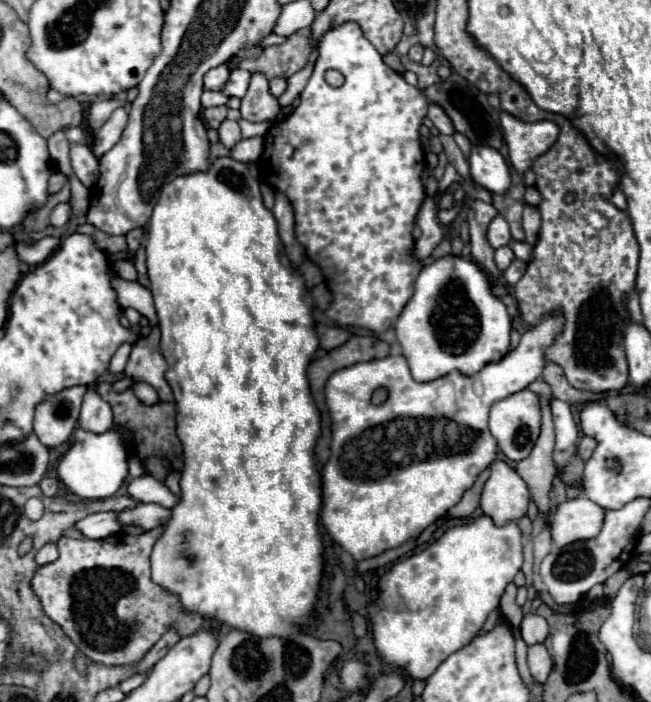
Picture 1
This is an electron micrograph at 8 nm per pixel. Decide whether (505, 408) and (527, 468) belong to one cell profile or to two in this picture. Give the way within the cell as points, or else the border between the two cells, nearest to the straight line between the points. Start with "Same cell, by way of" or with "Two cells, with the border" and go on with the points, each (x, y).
Two cells, with the border (516, 462), (526, 459), (538, 440), (541, 431), (539, 397)

